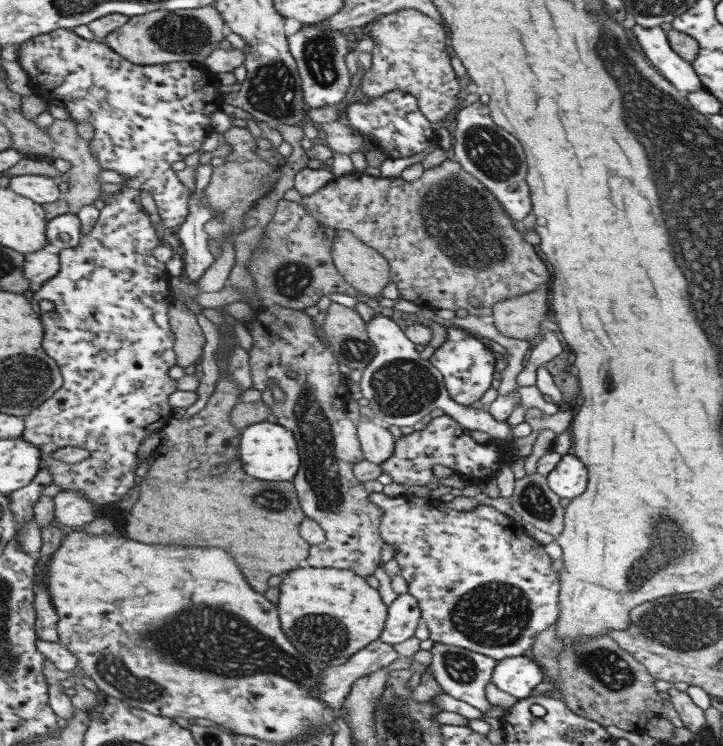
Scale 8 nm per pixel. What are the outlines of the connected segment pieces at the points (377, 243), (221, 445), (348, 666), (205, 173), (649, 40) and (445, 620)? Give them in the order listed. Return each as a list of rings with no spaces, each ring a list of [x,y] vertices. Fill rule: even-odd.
[[[446,159],[439,165],[424,170],[423,175],[413,181],[405,181],[401,177],[373,177],[371,175],[363,174],[359,171],[353,171],[346,175],[341,175],[333,179],[327,186],[323,186],[321,190],[317,190],[315,194],[311,196],[303,196],[301,192],[294,186],[287,190],[284,194],[284,198],[288,201],[299,202],[305,206],[305,210],[309,210],[317,218],[318,225],[326,227],[328,230],[335,229],[349,230],[353,234],[356,234],[357,238],[361,242],[365,242],[367,246],[375,247],[378,251],[383,253],[387,259],[389,259],[389,265],[391,265],[391,278],[392,281],[397,284],[399,291],[401,291],[401,298],[409,300],[419,306],[421,309],[433,309],[441,310],[441,308],[447,308],[449,310],[459,310],[463,308],[467,310],[468,314],[475,314],[482,317],[492,317],[494,314],[495,304],[498,302],[518,297],[527,293],[532,293],[533,290],[537,290],[541,285],[544,285],[552,278],[552,272],[547,270],[547,262],[542,258],[541,253],[537,246],[529,244],[525,240],[525,234],[521,234],[514,224],[515,220],[512,220],[506,213],[503,204],[495,198],[491,191],[486,189],[486,186],[473,176],[469,171],[466,171],[460,162],[454,162]],[[471,298],[476,298],[479,301],[479,308],[477,304],[471,304]]]
[[[223,368],[204,409],[187,420],[171,419],[163,427],[161,443],[147,460],[150,469],[144,479],[139,481],[141,489],[138,499],[120,532],[129,538],[153,544],[173,542],[175,546],[221,546],[231,554],[237,554],[237,562],[241,562],[249,582],[253,582],[257,590],[267,592],[269,576],[299,568],[301,562],[309,558],[312,546],[299,534],[299,526],[307,515],[300,498],[297,498],[298,492],[293,482],[259,482],[257,478],[243,472],[243,462],[239,460],[242,430],[233,425],[231,419],[234,409],[241,404],[243,391],[236,384],[234,376]]]
[[[381,640],[372,642],[367,648],[350,657],[344,665],[325,667],[321,678],[321,699],[334,712],[345,704],[353,683],[357,679],[389,666],[402,655],[397,653],[397,647]]]
[[[210,163],[199,165],[196,172],[196,188],[193,190],[193,197],[189,199],[189,217],[175,231],[176,236],[181,240],[185,250],[185,274],[191,284],[203,277],[209,267],[217,258],[213,258],[209,250],[209,233],[205,225],[214,217],[212,209],[207,209],[201,202],[203,190],[211,182],[214,168]]]
[[[633,25],[631,28],[639,46],[645,48],[648,62],[657,67],[661,76],[684,94],[703,89],[697,73],[691,63],[681,58],[669,46],[665,32],[660,27],[643,28]]]
[[[371,492],[370,498],[383,510],[381,537],[397,548],[395,560],[401,566],[400,575],[408,583],[408,592],[417,597],[421,605],[429,639],[433,642],[465,647],[500,661],[528,654],[537,637],[559,622],[560,571],[553,568],[554,560],[545,552],[545,545],[528,536],[519,519],[512,520],[487,505],[459,511],[430,497],[389,497],[382,492]]]

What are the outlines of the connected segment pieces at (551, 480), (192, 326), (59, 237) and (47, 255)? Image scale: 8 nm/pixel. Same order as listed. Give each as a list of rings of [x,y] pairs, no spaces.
[[[573,452],[563,456],[548,475],[548,484],[561,497],[574,499],[588,489],[588,466]]]
[[[175,301],[169,311],[173,332],[176,334],[176,366],[198,365],[205,348],[205,334],[197,322],[195,312],[183,301]]]
[[[77,214],[57,216],[48,224],[49,243],[59,249],[76,247],[82,240],[83,224]]]
[[[44,249],[27,253],[23,269],[25,269],[25,277],[31,281],[32,291],[39,290],[59,273],[59,253],[53,254]]]

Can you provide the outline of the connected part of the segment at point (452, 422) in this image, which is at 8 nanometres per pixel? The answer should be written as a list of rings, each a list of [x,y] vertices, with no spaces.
[[[445,414],[433,419],[425,430],[415,430],[410,434],[397,439],[395,454],[381,464],[384,473],[391,476],[393,482],[404,486],[427,486],[429,483],[438,483],[439,478],[434,476],[435,465],[445,465],[459,474],[472,477],[471,482],[480,484],[498,475],[498,470],[507,462],[511,462],[513,453],[505,446],[494,441],[481,444],[472,437],[468,429],[462,428],[457,420]]]

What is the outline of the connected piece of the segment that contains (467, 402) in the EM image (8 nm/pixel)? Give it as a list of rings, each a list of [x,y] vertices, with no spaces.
[[[451,325],[447,328],[445,342],[436,349],[430,361],[444,375],[449,394],[457,403],[467,407],[481,400],[483,394],[491,388],[491,382],[498,379],[494,364],[497,358],[487,346],[486,340],[461,326]]]

